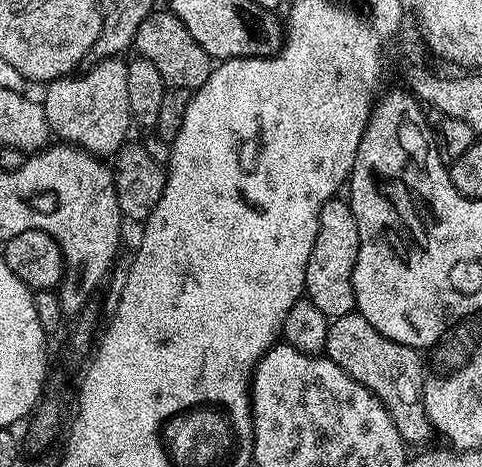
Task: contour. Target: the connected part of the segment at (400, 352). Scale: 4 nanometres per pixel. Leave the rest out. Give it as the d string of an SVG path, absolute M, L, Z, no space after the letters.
M353 311L330 321L325 355L328 360L341 366L341 370L345 370L349 378L365 386L365 390L379 399L389 418L393 418L393 426L397 426L397 434L401 434L404 444L423 444L433 436L423 405L423 360L416 349L385 338L385 334L373 330L373 326L369 326L369 322L365 322L358 311Z

